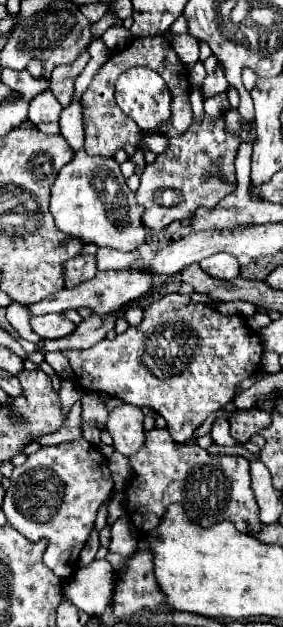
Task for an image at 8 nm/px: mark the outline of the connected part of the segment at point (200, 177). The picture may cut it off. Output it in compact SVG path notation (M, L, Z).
M204 116L200 122L194 120L184 134L170 138L168 148L162 154L158 154L156 162L148 164L144 168L144 174L140 176L140 188L136 192L136 198L146 208L144 226L160 230L166 228L172 220L190 220L196 208L214 208L224 196L234 192L234 158L238 154L238 146L240 138L226 132L224 116Z

